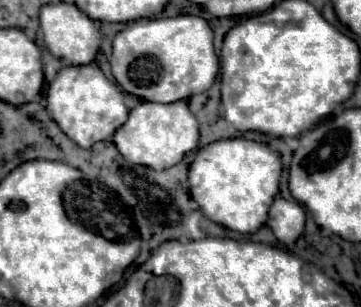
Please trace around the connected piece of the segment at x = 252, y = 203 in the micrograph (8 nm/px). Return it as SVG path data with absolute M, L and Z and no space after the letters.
M220 139L202 147L190 163L188 183L190 195L200 205L202 213L218 225L240 233L256 233L270 209L270 201L278 193L282 175L280 155L268 145L248 139Z

